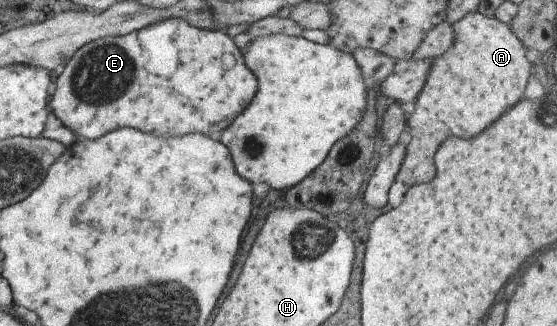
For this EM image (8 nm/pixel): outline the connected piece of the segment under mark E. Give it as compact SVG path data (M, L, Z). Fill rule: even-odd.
M169 17L144 26L135 32L128 32L118 37L101 37L78 48L64 64L63 71L57 76L55 90L51 94L51 100L48 100L48 108L53 116L56 116L57 120L64 124L66 129L76 134L79 139L96 139L103 136L105 132L109 132L113 128L121 128L121 126L131 126L131 128L135 128L139 132L153 132L157 136L171 136L171 134L173 136L183 136L183 134L189 134L189 132L215 134L215 132L227 128L233 122L233 118L251 102L257 86L258 82L255 82L255 76L245 68L239 50L234 45L232 38L229 38L225 32L215 29L200 29L183 19Z

